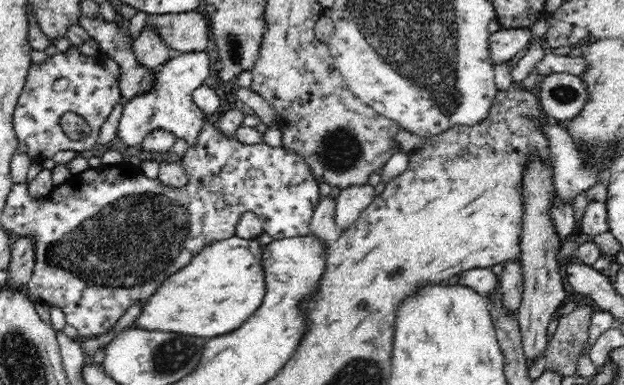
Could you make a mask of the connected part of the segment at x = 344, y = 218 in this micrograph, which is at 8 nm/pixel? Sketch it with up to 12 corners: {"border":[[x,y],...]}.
{"border":[[351,185],[341,189],[335,223],[344,231],[373,201],[374,188]]}

